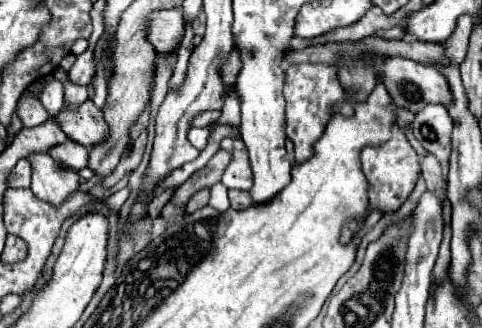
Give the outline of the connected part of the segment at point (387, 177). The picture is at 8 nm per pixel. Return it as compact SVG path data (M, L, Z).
M394 124L392 136L388 142L380 146L366 146L360 154L360 162L362 162L362 172L368 180L368 212L374 212L374 210L382 214L396 212L414 190L420 174L420 158L416 150L410 146L410 142L406 140L402 128Z

